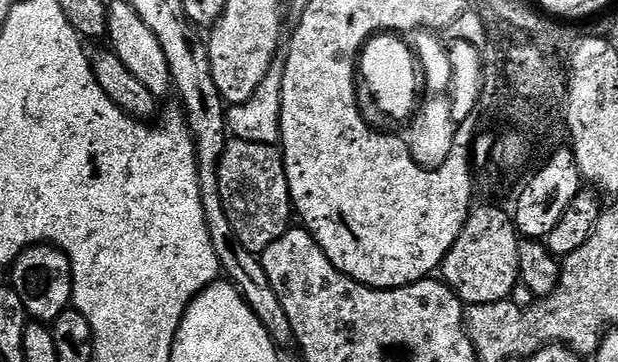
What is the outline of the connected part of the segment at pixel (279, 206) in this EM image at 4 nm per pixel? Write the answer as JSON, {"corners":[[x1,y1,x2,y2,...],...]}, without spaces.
{"corners":[[237,136,234,142,226,141,217,164,217,179,227,220,231,220,231,228,235,228,235,236,239,236,243,248,260,255,291,229,289,221,295,218,295,207,289,194,285,155,276,145,248,142,243,136]]}

